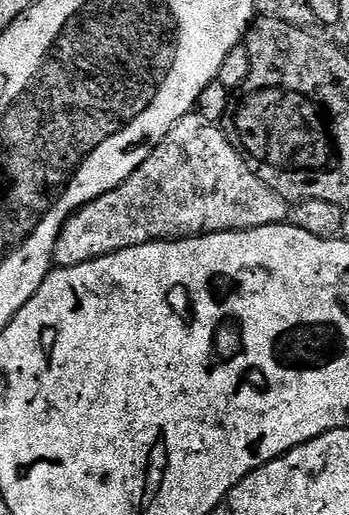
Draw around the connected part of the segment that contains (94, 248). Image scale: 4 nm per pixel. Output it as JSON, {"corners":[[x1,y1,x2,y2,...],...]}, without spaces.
{"corners":[[193,112,174,124,164,141,153,148,151,156,121,186,98,196,68,217,56,242,54,262,57,267,77,266,147,242,171,242,174,238,197,238,200,234,217,234,227,230,279,226,287,219,289,209,286,199,270,189,248,167,224,135,223,129,198,112]]}

